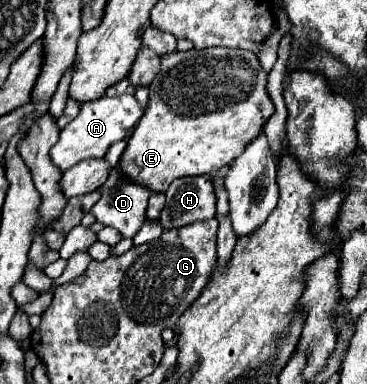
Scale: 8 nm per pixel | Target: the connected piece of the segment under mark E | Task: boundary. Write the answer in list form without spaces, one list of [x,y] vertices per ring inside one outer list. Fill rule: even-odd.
[[[207,48],[169,54],[169,58],[161,58],[161,72],[153,84],[149,84],[147,110],[129,138],[119,166],[125,176],[137,184],[145,184],[153,192],[165,192],[169,184],[181,176],[211,176],[243,154],[245,146],[263,132],[273,112],[275,106],[267,92],[267,72],[261,68],[257,54],[241,48]]]

